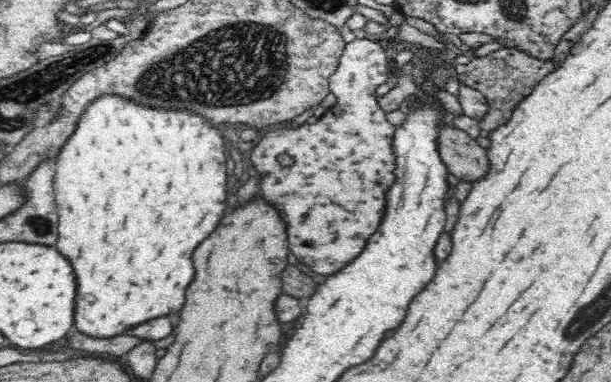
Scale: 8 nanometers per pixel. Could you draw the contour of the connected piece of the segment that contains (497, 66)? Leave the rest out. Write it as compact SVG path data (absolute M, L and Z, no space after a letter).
M502 48L487 56L470 59L467 64L459 64L455 66L455 71L456 77L466 86L480 91L486 97L488 109L478 124L481 129L490 132L507 123L514 107L524 100L548 73L559 66L552 59L541 61L518 48Z

